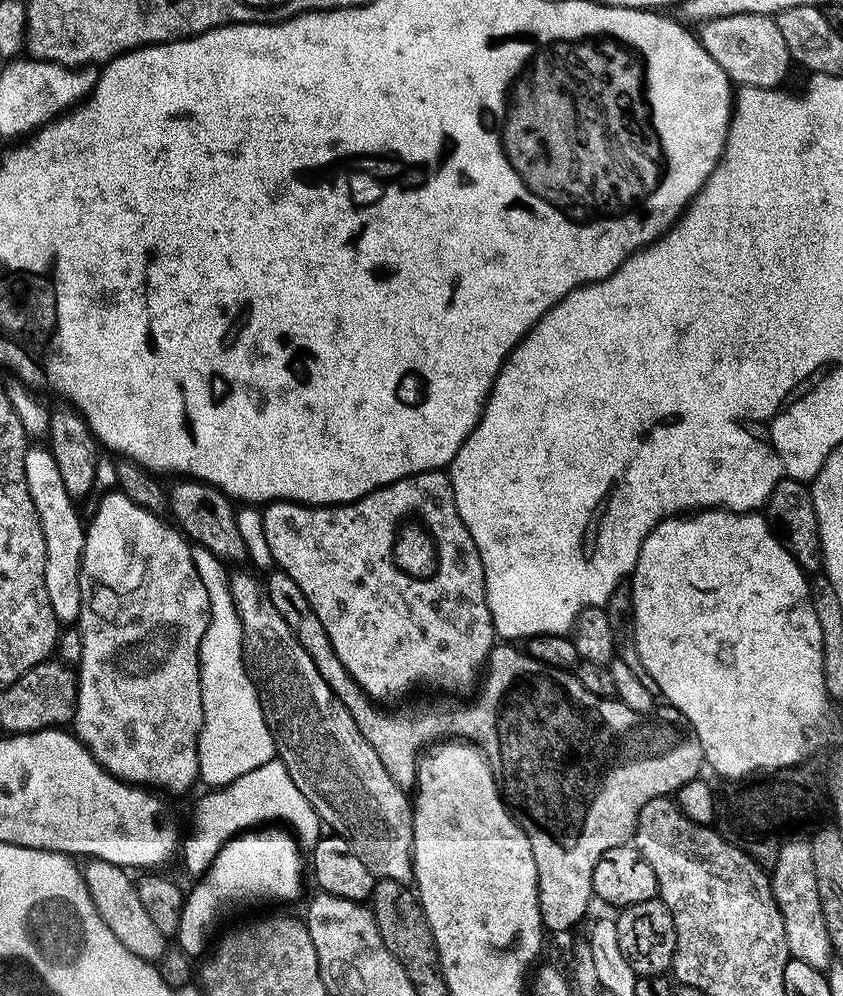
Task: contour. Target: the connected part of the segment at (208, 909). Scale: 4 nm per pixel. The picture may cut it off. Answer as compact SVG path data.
M280 826L245 830L227 840L212 859L207 873L199 877L193 883L196 885L193 886L192 892L190 888L187 893L182 922L178 924L178 934L174 937L179 949L189 958L203 957L213 939L212 923L215 922L220 908L226 907L227 904L240 904L243 900L298 899L304 888L306 872L305 857L303 860L300 855L302 849L295 835Z

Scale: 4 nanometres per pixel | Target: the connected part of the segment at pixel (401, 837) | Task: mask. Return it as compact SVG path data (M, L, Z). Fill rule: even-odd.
M233 575L229 579L228 589L242 626L244 665L248 668L248 677L256 687L264 721L276 743L276 756L286 766L290 778L294 778L294 786L306 794L306 802L310 802L321 821L327 827L329 824L335 835L350 842L354 854L366 862L373 876L408 884L412 880L412 804L409 793L396 785L390 774L386 774L378 754L374 754L374 746L370 746L370 742L362 738L358 726L354 726L350 710L338 702L330 686L326 686L322 674L318 674L314 658L302 650L302 642L298 642L290 626L286 626L286 618L274 610L268 600L267 587L261 579L259 582L254 576Z

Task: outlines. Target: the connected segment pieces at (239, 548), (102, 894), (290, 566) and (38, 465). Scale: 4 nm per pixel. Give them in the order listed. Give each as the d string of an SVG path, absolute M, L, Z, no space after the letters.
M180 478L168 492L168 507L175 527L184 533L193 545L210 550L225 565L240 564L248 556L248 544L240 533L240 524L236 521L233 501L214 486L202 480Z
M89 859L85 864L88 865L83 865L82 871L88 893L102 922L110 926L110 934L114 934L114 938L118 938L118 942L122 942L130 954L149 962L159 962L169 949L170 940L155 928L153 920L148 917L142 906L142 898L138 898L133 877L128 877L131 875L125 869L105 860Z
M447 471L419 472L407 476L398 482L388 484L385 488L376 488L370 494L366 494L360 500L353 500L350 504L313 506L294 504L290 500L277 500L267 505L263 512L264 544L268 547L273 562L276 563L273 565L279 571L290 574L294 582L298 582L314 614L318 614L318 622L322 622L330 638L330 646L334 646L334 654L338 654L338 662L346 666L354 682L358 682L360 689L372 697L373 701L388 702L384 700L404 696L415 684L430 684L434 688L441 688L444 692L468 692L472 687L472 691L477 687L497 634L488 609L488 599L484 593L482 558L478 554L478 546L474 546L474 538L470 538L470 530L466 530L466 522L462 522L458 514L458 506L454 502L452 478Z
M29 447L24 455L26 484L30 498L34 501L38 518L42 525L42 536L46 543L46 592L53 607L54 616L62 626L70 626L79 621L81 612L81 556L85 548L86 531L83 519L80 520L77 505L68 494L60 477L54 458L45 447Z

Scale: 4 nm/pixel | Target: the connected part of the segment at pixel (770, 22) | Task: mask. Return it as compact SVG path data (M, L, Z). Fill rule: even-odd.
M730 14L705 20L698 28L700 45L707 50L710 58L722 66L733 85L745 88L779 89L788 76L788 67L794 61L778 30L775 19L762 14Z

